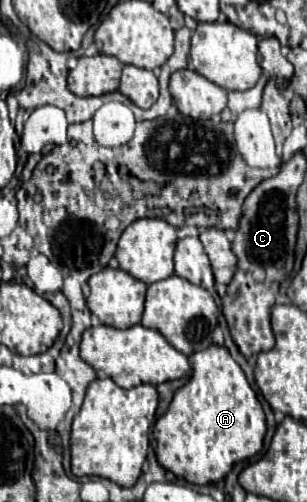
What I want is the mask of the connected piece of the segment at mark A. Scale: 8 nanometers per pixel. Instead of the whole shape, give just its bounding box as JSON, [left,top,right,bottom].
[153,344,265,484]

